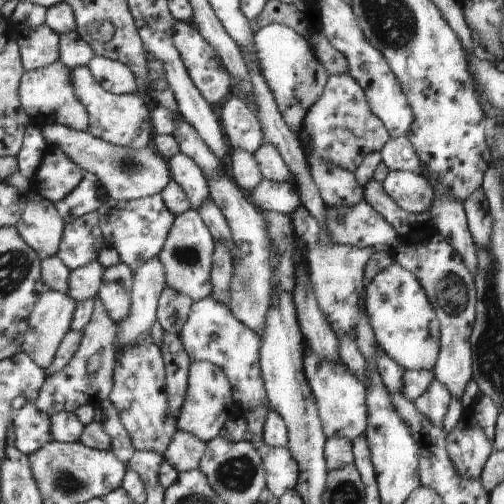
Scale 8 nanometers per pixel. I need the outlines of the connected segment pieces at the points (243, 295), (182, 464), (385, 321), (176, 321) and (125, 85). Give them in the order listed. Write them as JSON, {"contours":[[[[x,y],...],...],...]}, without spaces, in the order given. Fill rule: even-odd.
{"contours":[[[[213,172],[207,176],[209,198],[218,206],[225,216],[231,230],[232,238],[239,250],[234,260],[233,275],[230,283],[231,313],[247,327],[250,327],[258,336],[264,332],[265,318],[270,306],[273,293],[271,281],[273,268],[271,267],[271,244],[266,232],[264,217],[242,192],[240,187],[230,177],[229,172]]],[[[177,430],[170,439],[163,459],[170,463],[179,473],[199,468],[204,456],[206,443],[193,434]]],[[[393,262],[367,281],[365,313],[375,342],[402,368],[432,371],[440,350],[439,320],[420,281],[403,266]]],[[[166,286],[159,298],[157,322],[166,333],[179,334],[192,303],[193,300],[187,294]]],[[[94,55],[93,60],[88,62],[96,82],[100,84],[105,91],[115,95],[127,95],[138,92],[137,77],[130,70],[129,66],[121,63],[119,60],[109,59],[103,56]]]]}

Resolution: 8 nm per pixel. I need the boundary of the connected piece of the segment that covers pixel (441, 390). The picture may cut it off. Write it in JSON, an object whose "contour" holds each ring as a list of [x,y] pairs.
{"contour":[[[432,379],[425,393],[418,396],[413,403],[422,416],[425,416],[430,422],[442,426],[452,397],[438,379]]]}

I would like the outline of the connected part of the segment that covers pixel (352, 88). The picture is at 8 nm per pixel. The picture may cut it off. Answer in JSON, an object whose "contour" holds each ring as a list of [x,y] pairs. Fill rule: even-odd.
{"contour":[[[348,73],[329,75],[322,96],[304,117],[300,136],[308,164],[314,159],[322,158],[353,173],[365,156],[379,152],[390,138],[380,119],[370,110],[364,90]]]}

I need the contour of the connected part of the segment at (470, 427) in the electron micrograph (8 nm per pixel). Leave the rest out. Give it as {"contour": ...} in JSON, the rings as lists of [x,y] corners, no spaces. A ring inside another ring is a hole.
{"contour":[[[474,413],[461,416],[458,424],[447,433],[445,447],[457,474],[467,479],[479,478],[494,450],[492,442],[474,419]]]}

